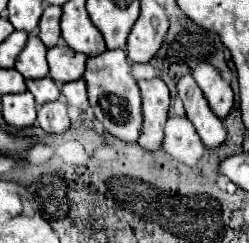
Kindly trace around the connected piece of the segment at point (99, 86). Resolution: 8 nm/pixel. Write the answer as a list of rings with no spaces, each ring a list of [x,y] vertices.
[[[114,49],[90,57],[86,63],[84,81],[88,85],[88,99],[94,109],[94,115],[104,125],[104,129],[126,143],[136,143],[142,133],[142,99],[138,83],[130,73],[126,51]]]

